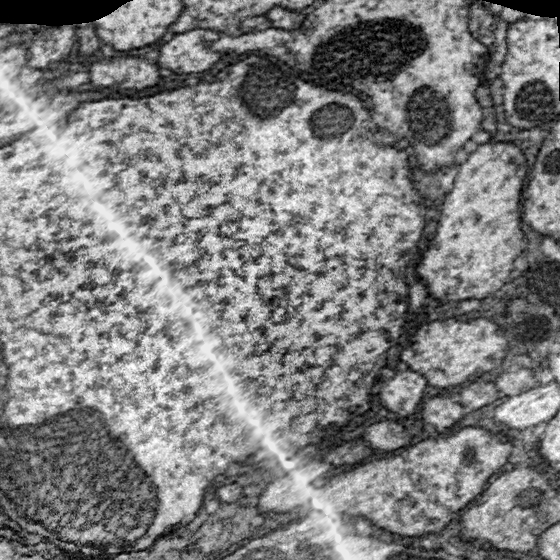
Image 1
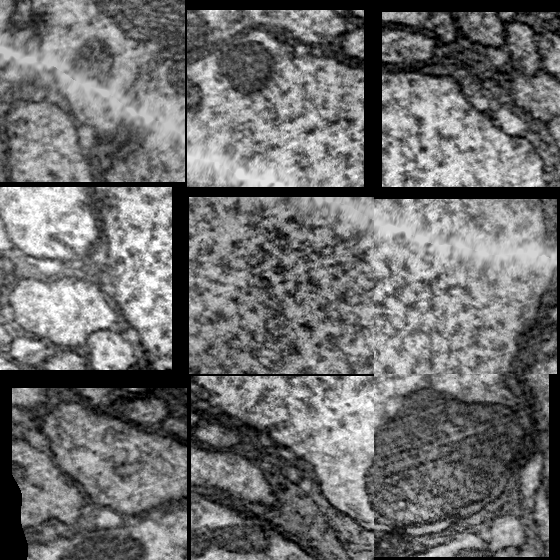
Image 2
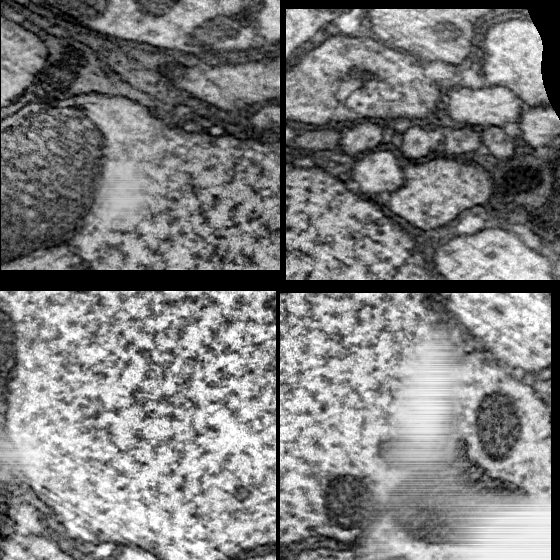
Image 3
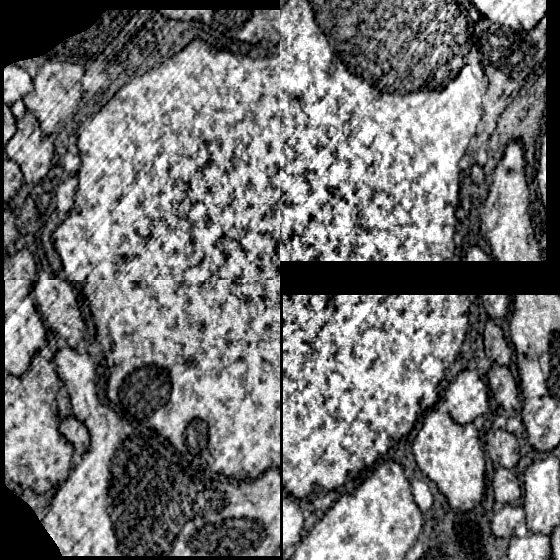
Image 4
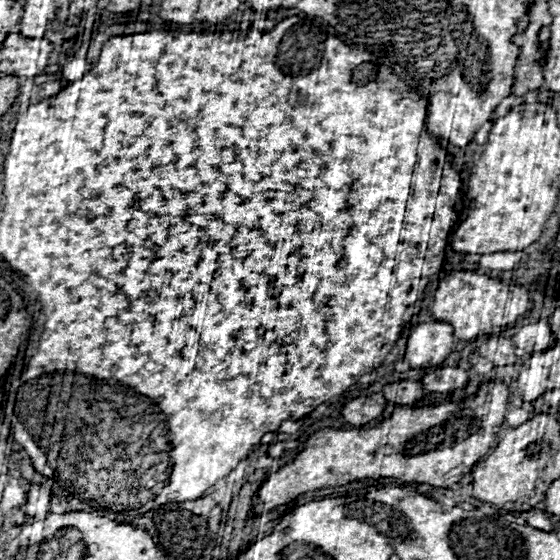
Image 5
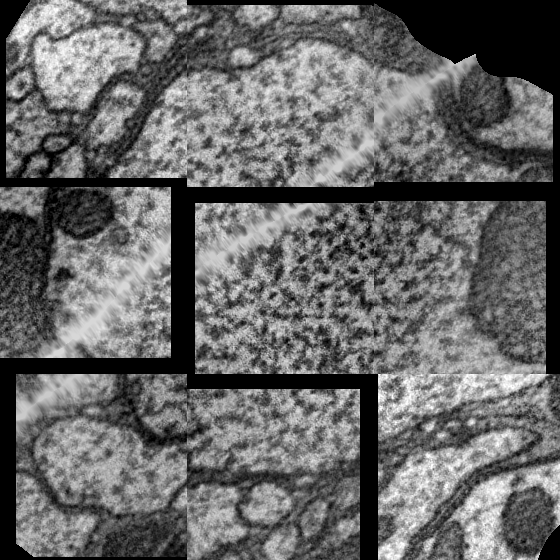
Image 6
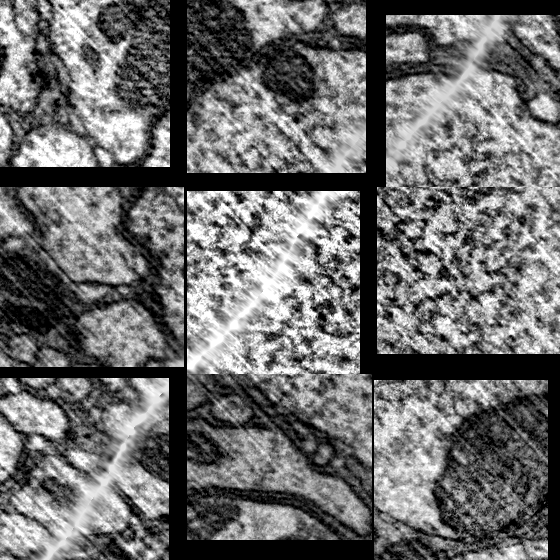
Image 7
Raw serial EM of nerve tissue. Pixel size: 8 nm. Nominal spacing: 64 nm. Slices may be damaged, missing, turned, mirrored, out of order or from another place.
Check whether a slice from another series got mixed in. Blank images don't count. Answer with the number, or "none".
none

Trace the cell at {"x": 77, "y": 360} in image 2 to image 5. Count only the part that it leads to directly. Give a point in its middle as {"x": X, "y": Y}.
{"x": 500, "y": 352}

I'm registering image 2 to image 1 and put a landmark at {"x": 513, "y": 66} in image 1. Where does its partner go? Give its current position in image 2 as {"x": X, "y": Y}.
{"x": 5, "y": 16}

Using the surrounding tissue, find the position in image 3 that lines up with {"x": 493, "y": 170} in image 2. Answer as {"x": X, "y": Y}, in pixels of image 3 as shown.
{"x": 109, "y": 502}

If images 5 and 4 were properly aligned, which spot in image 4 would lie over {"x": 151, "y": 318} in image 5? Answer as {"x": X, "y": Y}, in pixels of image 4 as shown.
{"x": 305, "y": 119}

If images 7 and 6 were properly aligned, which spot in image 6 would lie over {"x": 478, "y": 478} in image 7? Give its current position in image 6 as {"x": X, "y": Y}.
{"x": 530, "y": 307}

